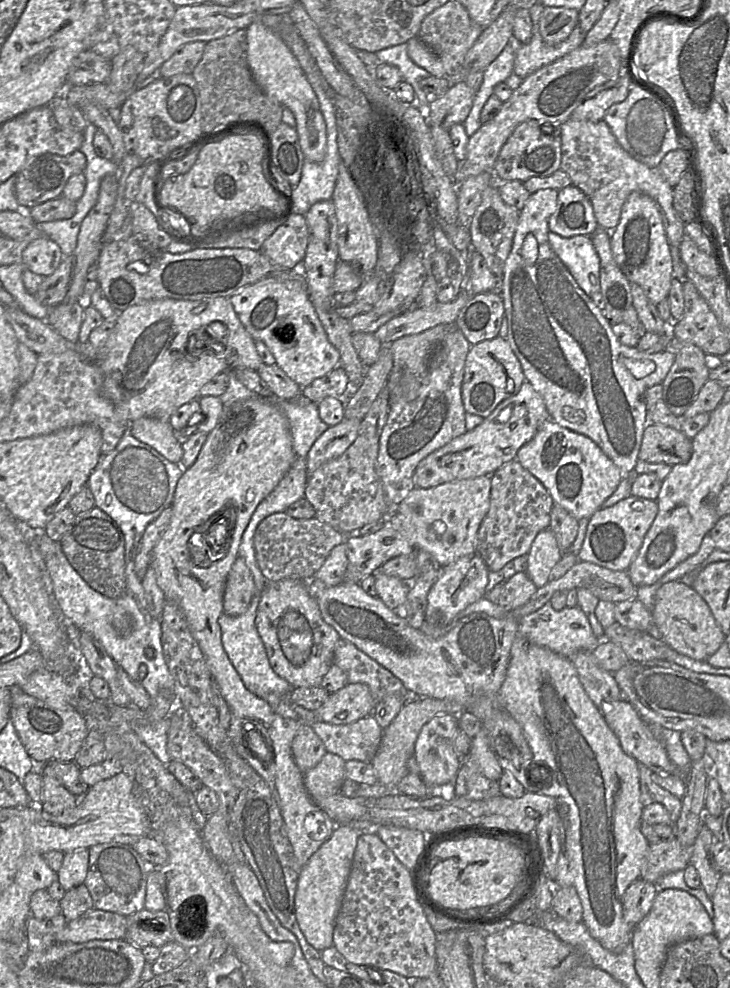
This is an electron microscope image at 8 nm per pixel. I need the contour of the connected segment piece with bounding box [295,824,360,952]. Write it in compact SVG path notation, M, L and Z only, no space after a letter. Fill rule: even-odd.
M336 825L332 835L302 867L295 894L295 914L308 943L319 952L333 945L335 920L340 910L360 832L351 825Z

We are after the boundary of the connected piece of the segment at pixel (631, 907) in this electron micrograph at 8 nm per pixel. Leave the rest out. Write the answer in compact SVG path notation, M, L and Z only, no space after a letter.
M638 879L625 891L622 898L623 918L627 924L635 927L650 912L658 894L656 884Z

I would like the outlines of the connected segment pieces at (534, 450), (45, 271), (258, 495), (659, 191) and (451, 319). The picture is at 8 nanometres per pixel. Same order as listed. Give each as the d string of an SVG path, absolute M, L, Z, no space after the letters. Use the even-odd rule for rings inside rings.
M551 418L518 451L516 460L547 488L555 504L577 520L590 519L622 480L620 469L592 439L562 427Z
M47 237L32 241L23 251L22 264L33 273L48 277L63 260L58 244Z
M276 398L247 399L224 405L218 424L208 434L196 462L190 468L184 469L184 474L175 491L172 517L153 549L151 559L151 566L155 571L158 586L163 591L166 600L175 602L180 608L231 715L241 718L249 717L261 721L264 725L272 723L275 712L264 699L251 693L244 685L223 648L218 619L223 613L226 579L233 563L239 556L239 547L250 519L258 505L276 488L297 459L288 419L279 409L276 400ZM226 507L234 507L237 514L236 527L229 536L231 542L228 553L209 567L199 567L194 564L190 557L189 539L198 526L204 524L213 514Z
M568 119L560 125L562 159L560 170L566 172L572 185L578 187L589 198L599 228L611 232L619 223L621 209L632 192L651 197L662 215L663 226L670 246L679 247L685 224L678 218L673 207L673 187L660 173L658 167L651 168L635 160L618 143L604 120L598 122Z
M462 289L452 302L437 301L429 307L413 307L382 325L373 334L381 344L391 344L440 324L455 324L460 310L472 296L471 292Z

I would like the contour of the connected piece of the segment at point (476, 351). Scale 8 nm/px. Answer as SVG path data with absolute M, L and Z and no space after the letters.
M498 335L472 345L466 357L462 384L465 411L488 417L502 401L517 394L525 380L521 363L506 338Z

